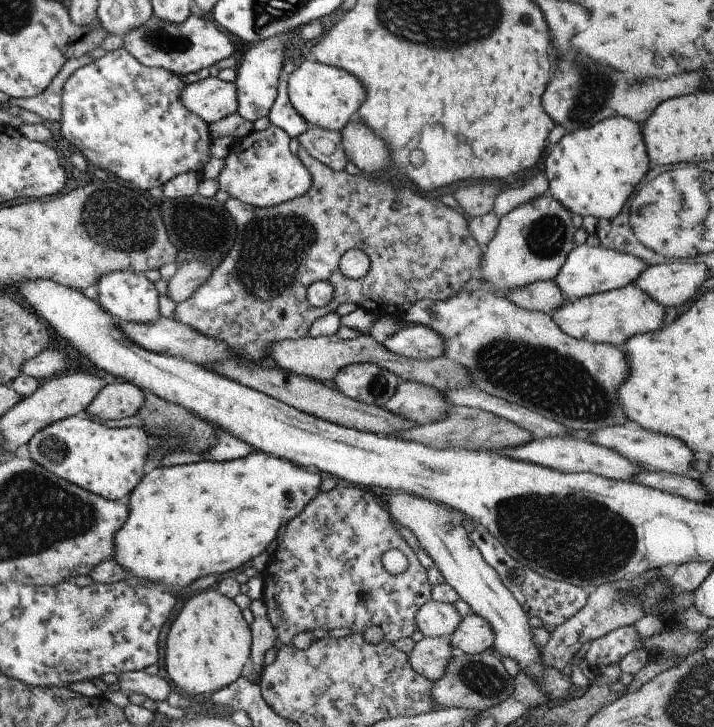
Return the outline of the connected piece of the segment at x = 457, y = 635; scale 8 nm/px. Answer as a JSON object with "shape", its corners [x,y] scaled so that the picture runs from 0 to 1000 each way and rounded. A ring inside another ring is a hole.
{"shape":[[[662,843],[647,850],[647,856],[630,876],[630,886],[634,893],[655,901],[689,895],[692,869],[678,850]]]}

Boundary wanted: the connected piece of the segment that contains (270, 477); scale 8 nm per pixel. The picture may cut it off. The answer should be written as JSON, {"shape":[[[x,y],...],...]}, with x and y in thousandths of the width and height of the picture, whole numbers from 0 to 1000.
{"shape":[[[356,620],[342,630],[333,630],[325,634],[297,635],[290,631],[283,633],[283,635],[275,635],[275,638],[249,638],[249,641],[216,644],[216,646],[207,649],[207,652],[199,655],[199,660],[193,663],[193,669],[190,669],[175,686],[179,699],[182,699],[182,707],[176,710],[174,724],[160,735],[160,768],[157,768],[157,770],[160,770],[162,776],[168,776],[176,787],[182,787],[183,794],[206,796],[213,801],[213,807],[225,809],[230,814],[251,821],[258,809],[266,806],[279,795],[293,790],[307,791],[324,784],[333,784],[336,779],[353,773],[353,770],[363,762],[367,762],[367,759],[380,757],[388,744],[387,736],[389,735],[389,729],[392,729],[395,724],[403,722],[409,713],[415,713],[440,685],[444,685],[445,674],[448,674],[448,663],[451,663],[451,657],[445,649],[434,649],[434,646],[429,646],[429,644],[412,641],[409,635],[385,630],[366,620]]]}

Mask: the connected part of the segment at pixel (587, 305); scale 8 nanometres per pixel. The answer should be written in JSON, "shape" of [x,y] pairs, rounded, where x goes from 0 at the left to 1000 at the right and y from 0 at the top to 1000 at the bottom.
{"shape":[[[885,389],[846,403],[821,407],[807,414],[794,414],[779,424],[772,436],[790,459],[829,472],[874,473],[888,459],[916,457],[930,447],[933,426],[927,418],[913,413],[905,402]]]}

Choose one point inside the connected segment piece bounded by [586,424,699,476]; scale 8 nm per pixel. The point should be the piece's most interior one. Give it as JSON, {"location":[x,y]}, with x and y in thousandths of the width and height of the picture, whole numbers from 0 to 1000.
{"location":[912,620]}

